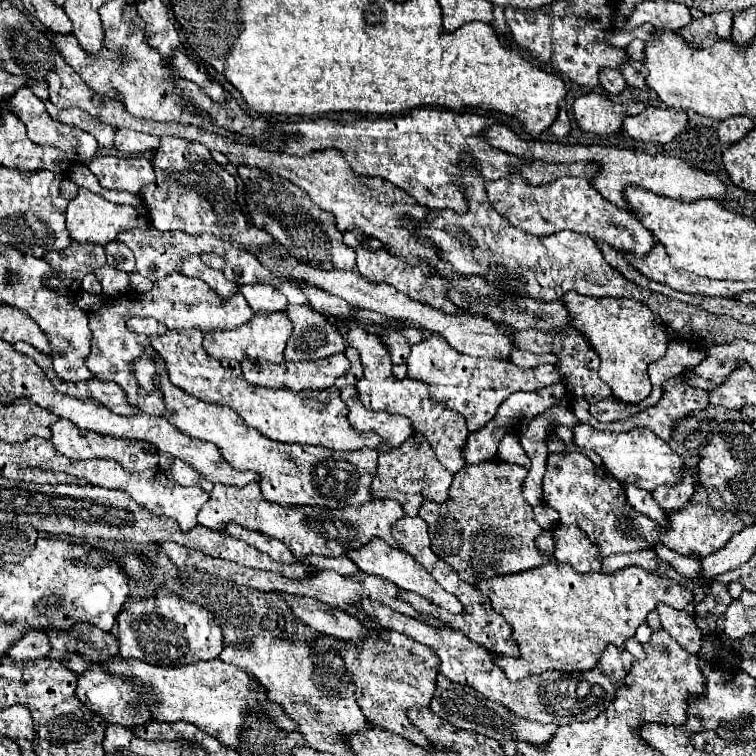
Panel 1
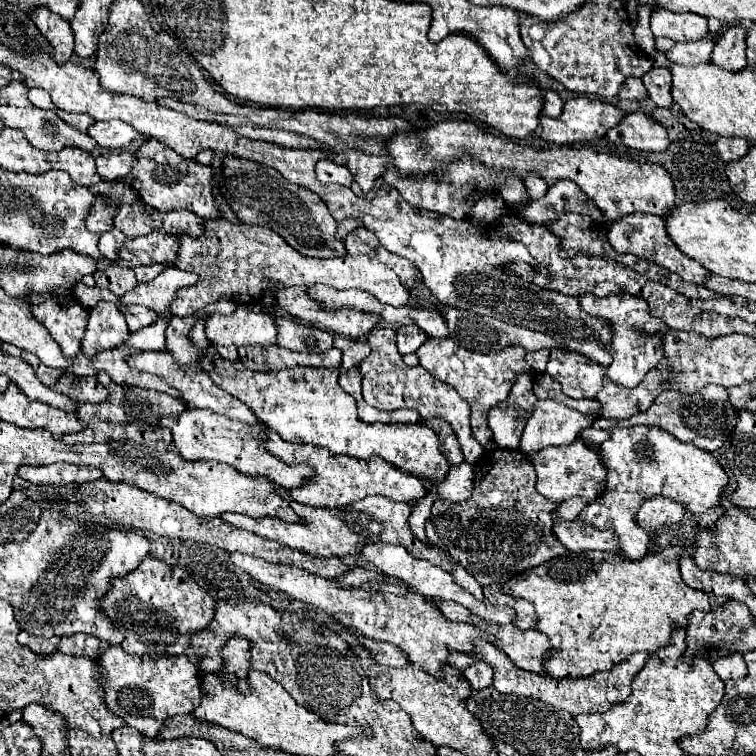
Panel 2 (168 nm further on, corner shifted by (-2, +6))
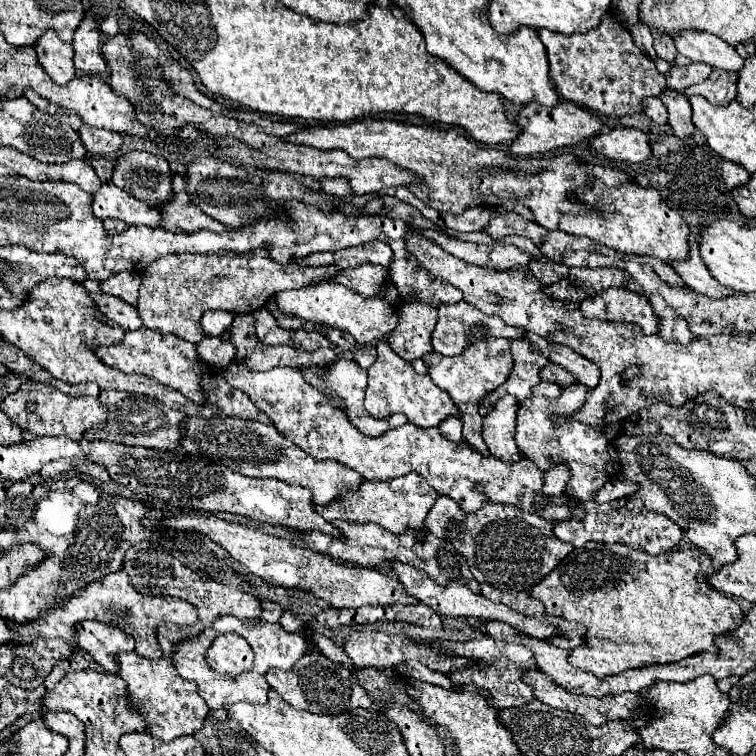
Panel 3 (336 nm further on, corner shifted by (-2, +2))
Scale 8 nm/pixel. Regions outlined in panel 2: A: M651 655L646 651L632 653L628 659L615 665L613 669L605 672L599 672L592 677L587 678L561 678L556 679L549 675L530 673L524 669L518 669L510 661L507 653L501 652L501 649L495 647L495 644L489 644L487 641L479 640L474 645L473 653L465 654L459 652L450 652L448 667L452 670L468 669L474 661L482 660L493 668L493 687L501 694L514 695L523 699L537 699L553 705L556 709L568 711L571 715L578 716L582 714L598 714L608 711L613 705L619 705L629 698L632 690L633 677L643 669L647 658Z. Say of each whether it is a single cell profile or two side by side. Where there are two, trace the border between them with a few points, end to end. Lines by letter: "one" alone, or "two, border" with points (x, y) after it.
A: one

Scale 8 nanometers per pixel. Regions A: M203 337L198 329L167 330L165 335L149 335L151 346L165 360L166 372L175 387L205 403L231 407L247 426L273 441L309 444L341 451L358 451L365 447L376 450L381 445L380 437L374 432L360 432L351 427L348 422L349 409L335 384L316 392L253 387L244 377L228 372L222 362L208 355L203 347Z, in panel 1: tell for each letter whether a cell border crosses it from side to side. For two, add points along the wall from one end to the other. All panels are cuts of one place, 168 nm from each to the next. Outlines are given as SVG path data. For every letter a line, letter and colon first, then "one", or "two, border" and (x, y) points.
A: one

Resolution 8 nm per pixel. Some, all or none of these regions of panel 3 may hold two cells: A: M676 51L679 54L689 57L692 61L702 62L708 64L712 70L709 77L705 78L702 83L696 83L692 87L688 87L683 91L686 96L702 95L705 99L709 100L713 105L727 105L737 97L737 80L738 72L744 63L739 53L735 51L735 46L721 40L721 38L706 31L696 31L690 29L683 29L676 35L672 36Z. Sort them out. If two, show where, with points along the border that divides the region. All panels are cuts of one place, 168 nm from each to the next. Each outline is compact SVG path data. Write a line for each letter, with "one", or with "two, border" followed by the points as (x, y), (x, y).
A: two, border (712, 68), (724, 68), (737, 73)

